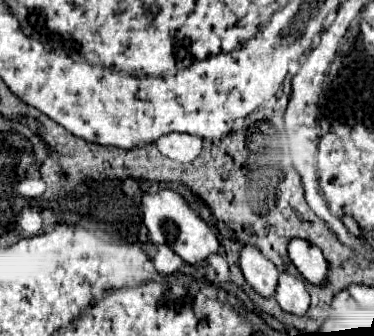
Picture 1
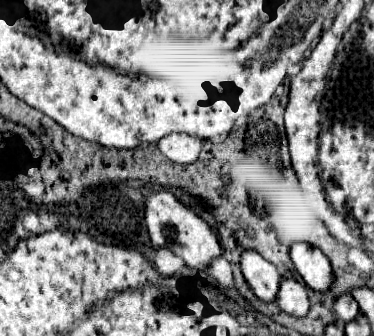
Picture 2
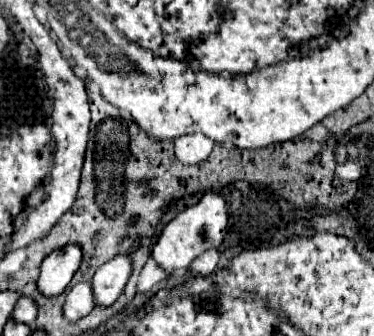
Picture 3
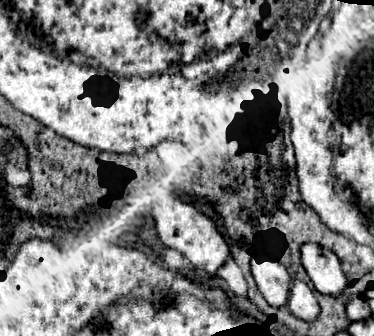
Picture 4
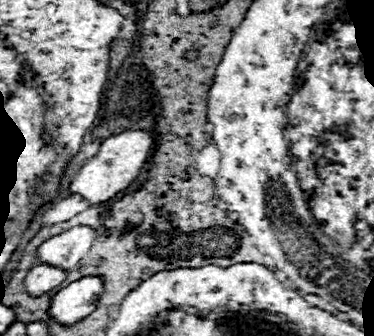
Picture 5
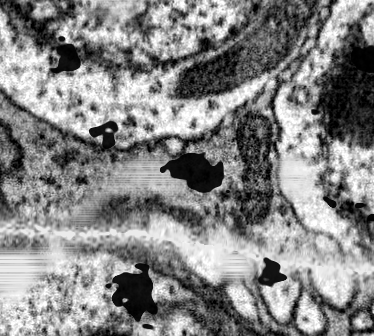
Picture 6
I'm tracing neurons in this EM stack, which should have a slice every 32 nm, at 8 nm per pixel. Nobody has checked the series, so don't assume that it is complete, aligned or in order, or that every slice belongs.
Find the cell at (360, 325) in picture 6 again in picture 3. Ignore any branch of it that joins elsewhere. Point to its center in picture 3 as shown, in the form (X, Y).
(24, 312)

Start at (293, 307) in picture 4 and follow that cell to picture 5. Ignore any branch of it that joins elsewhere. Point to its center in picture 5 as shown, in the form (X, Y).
(39, 280)

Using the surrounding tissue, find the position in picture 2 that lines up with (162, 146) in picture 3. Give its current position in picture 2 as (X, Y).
(211, 146)

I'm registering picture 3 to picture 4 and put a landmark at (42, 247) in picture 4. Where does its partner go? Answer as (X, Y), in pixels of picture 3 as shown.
(325, 241)

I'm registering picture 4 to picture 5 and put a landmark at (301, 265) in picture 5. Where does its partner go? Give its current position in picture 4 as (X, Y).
(277, 59)

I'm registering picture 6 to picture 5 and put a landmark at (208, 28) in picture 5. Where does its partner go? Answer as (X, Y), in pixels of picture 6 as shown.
(40, 147)

